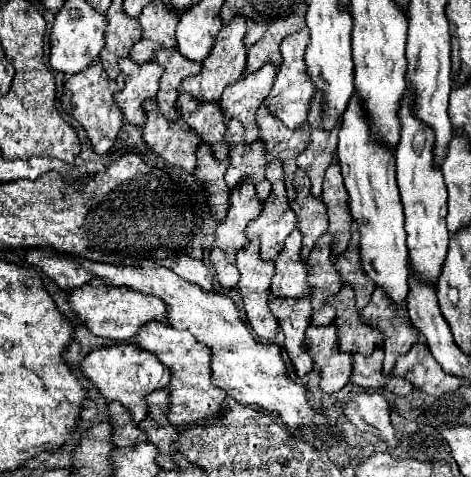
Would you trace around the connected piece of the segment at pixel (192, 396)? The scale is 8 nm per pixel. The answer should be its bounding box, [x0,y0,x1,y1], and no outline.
[136,321,226,425]

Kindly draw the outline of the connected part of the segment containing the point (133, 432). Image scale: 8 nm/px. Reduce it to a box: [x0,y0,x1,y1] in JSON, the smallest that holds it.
[108,403,146,447]

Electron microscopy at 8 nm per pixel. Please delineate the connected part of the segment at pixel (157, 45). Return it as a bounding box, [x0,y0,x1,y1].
[130,1,178,63]

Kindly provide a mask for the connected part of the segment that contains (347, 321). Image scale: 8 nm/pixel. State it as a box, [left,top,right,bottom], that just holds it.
[330,287,382,355]

